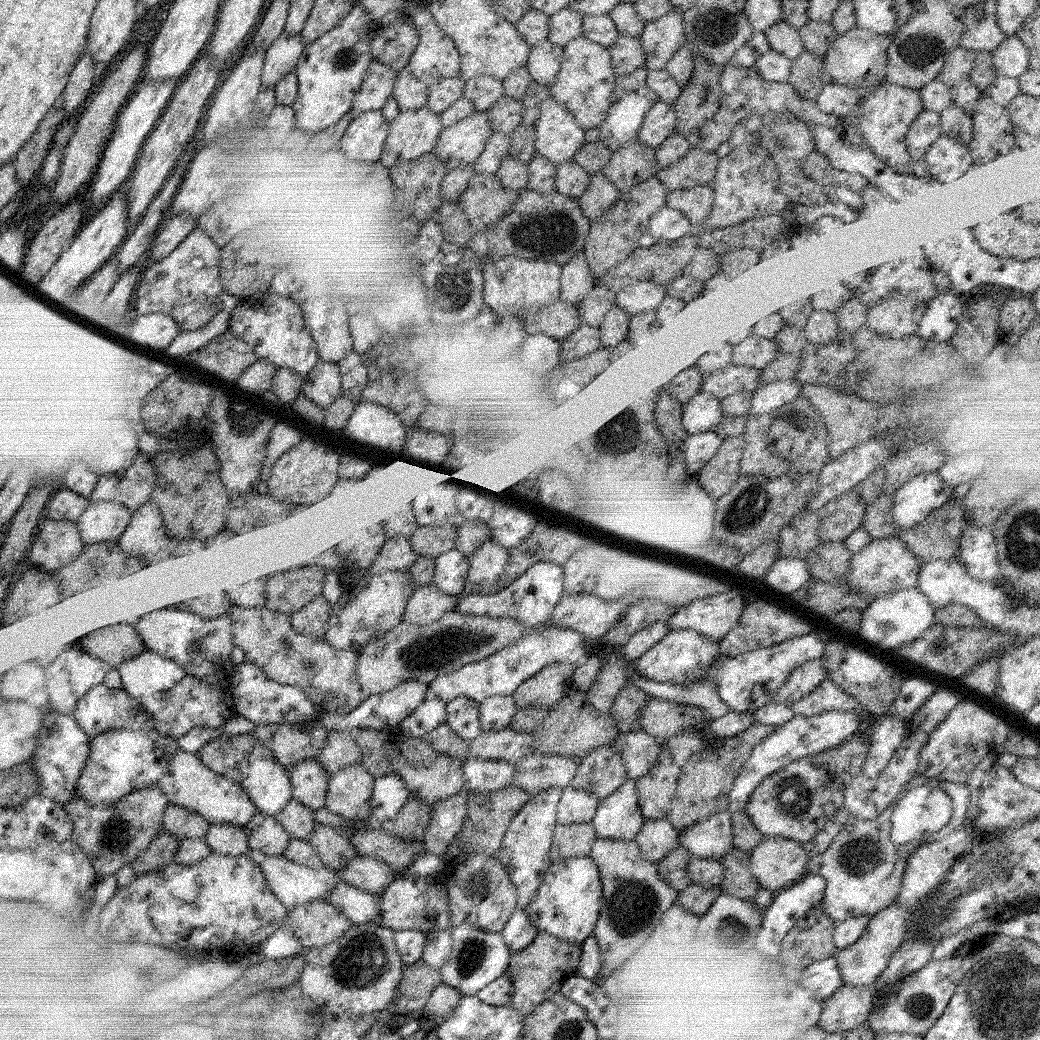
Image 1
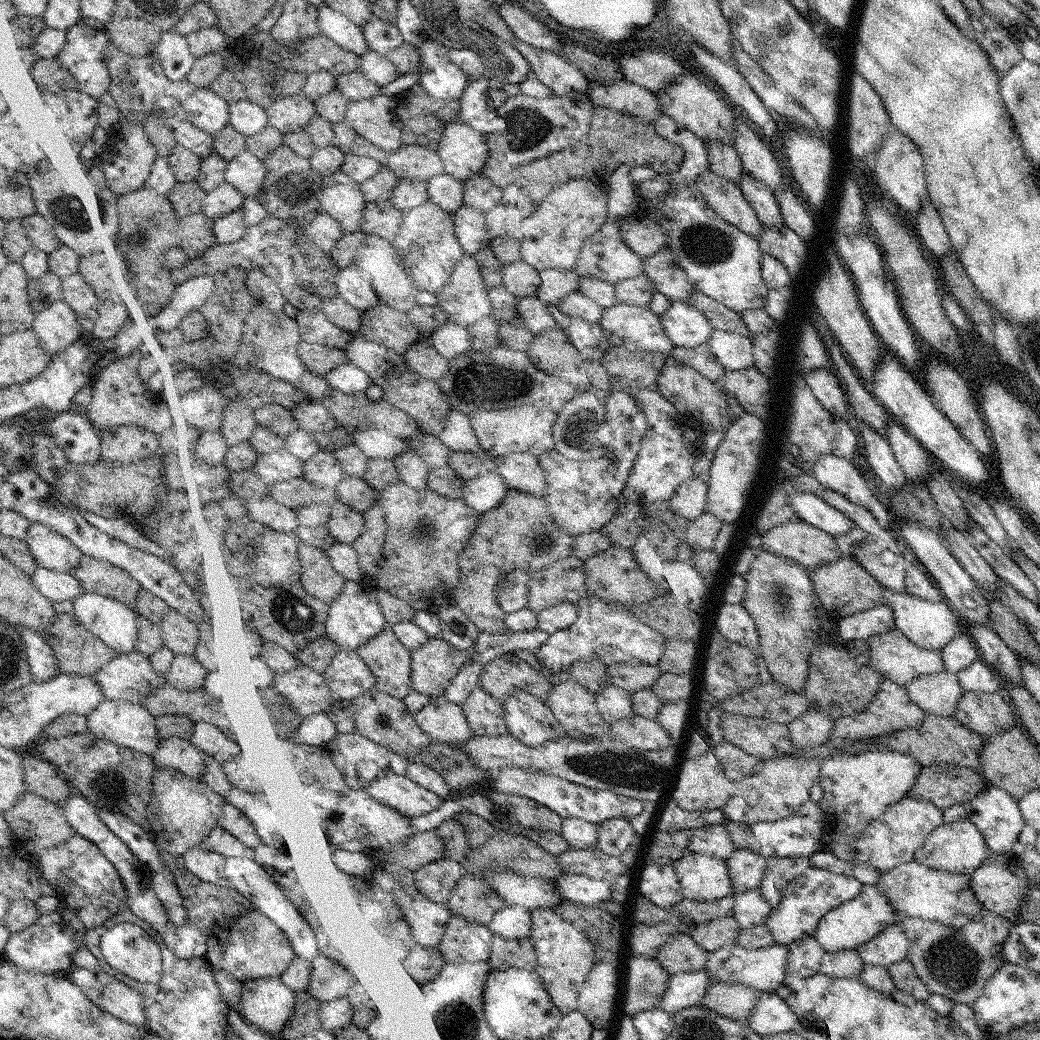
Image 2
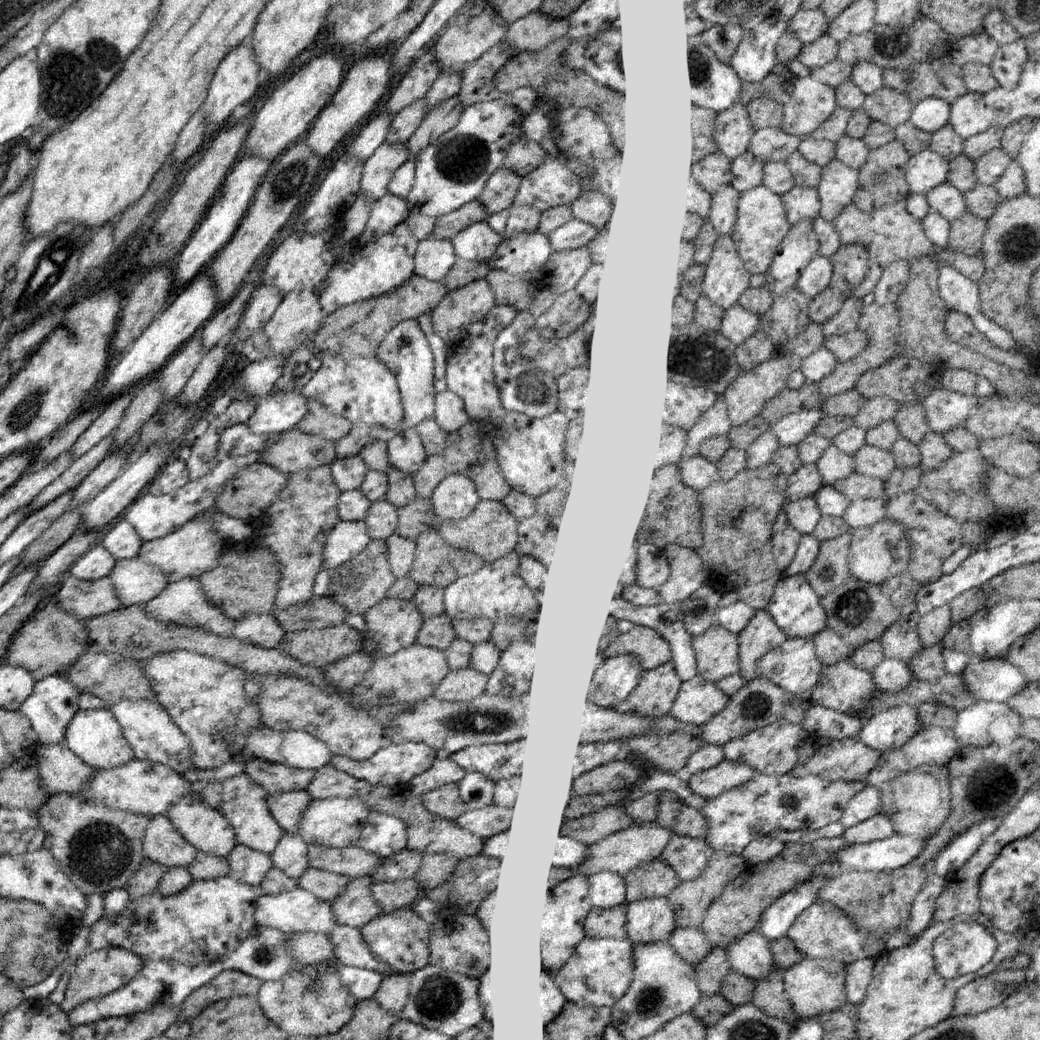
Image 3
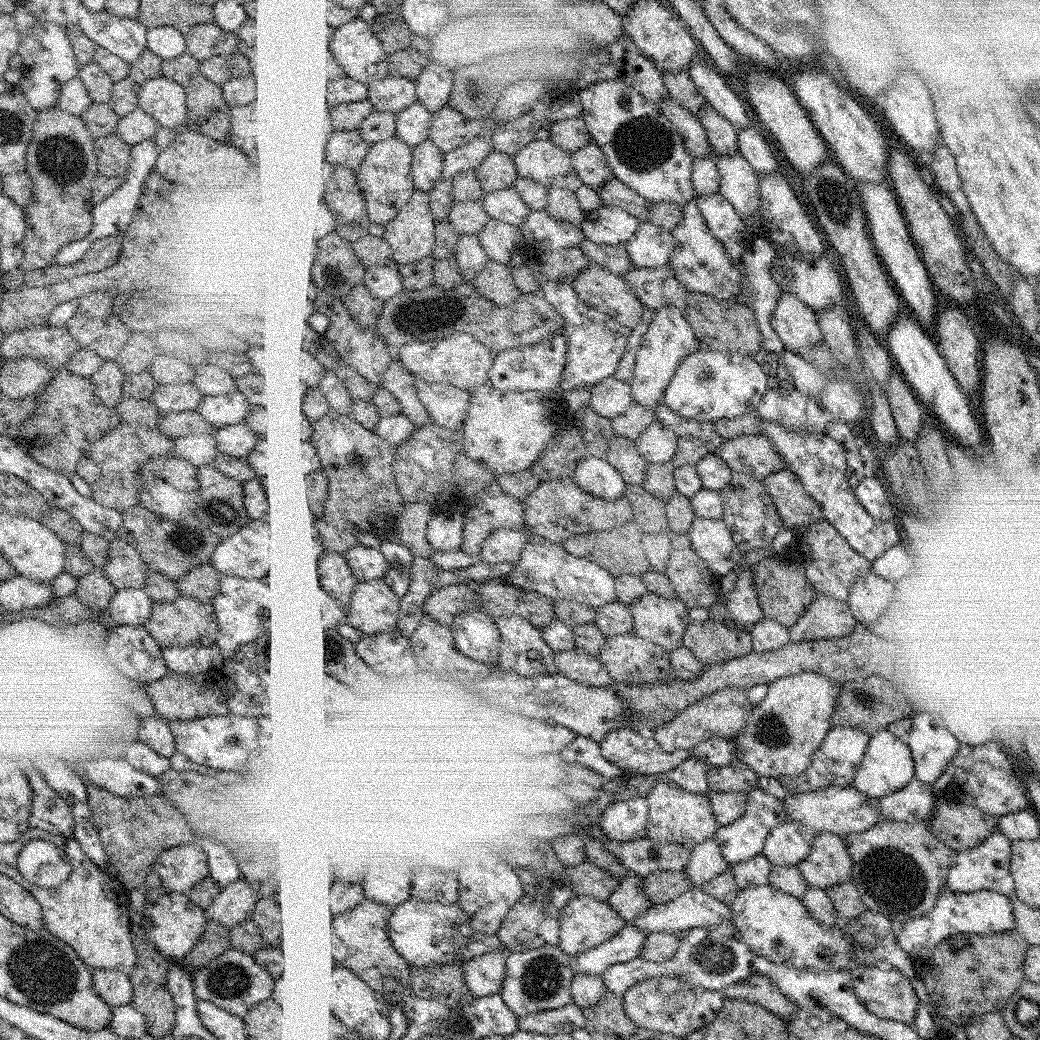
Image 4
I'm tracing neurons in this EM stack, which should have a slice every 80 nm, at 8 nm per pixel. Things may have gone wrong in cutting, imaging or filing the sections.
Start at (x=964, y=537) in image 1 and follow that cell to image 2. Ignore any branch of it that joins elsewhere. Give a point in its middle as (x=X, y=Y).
(x=41, y=659)

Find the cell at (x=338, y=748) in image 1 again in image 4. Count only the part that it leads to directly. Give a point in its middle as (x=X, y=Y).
(x=691, y=776)

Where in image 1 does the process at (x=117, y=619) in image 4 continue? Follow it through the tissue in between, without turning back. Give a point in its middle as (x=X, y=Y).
(x=787, y=576)

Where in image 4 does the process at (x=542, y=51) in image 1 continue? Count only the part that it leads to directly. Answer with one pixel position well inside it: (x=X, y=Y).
(x=427, y=160)

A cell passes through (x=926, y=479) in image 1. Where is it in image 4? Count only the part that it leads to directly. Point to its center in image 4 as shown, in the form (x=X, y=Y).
(x=35, y=552)

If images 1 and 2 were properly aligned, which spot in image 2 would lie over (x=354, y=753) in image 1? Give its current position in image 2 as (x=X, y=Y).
(x=694, y=848)

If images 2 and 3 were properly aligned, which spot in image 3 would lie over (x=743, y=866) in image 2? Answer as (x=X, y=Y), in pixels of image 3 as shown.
(x=298, y=811)

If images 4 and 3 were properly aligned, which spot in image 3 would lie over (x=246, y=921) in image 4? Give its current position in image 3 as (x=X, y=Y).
(x=743, y=976)

